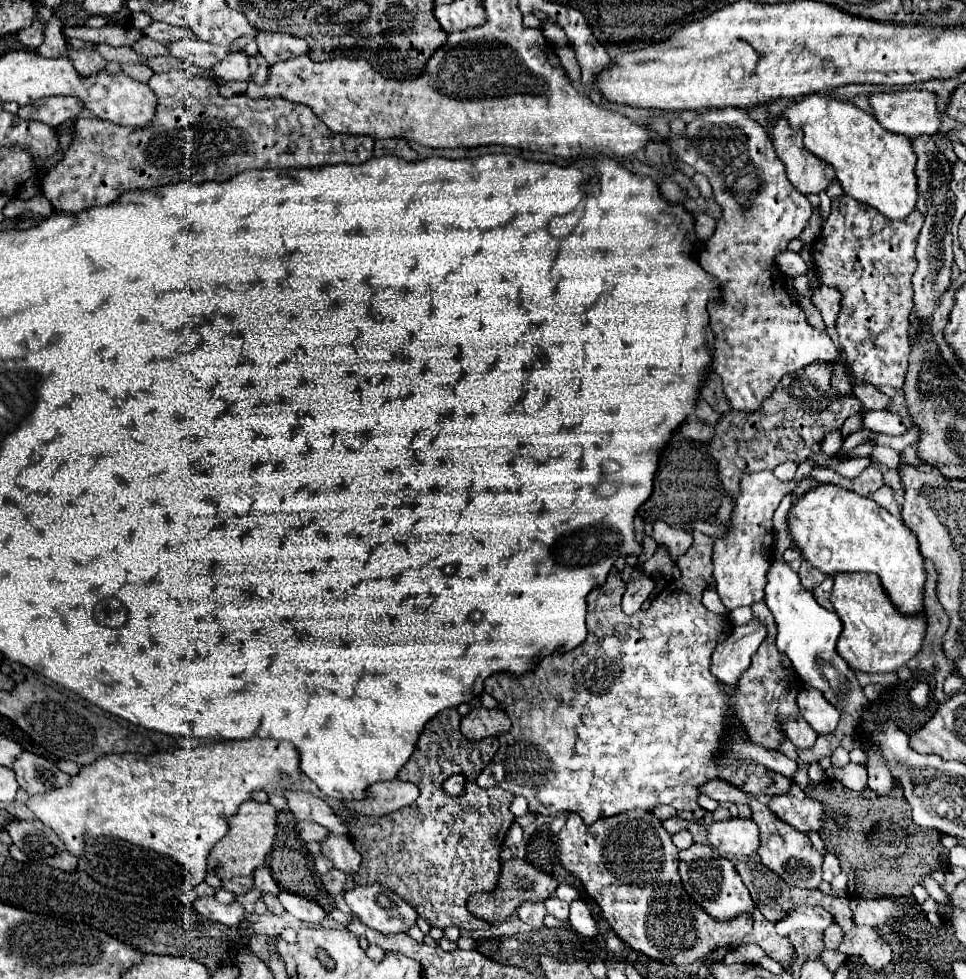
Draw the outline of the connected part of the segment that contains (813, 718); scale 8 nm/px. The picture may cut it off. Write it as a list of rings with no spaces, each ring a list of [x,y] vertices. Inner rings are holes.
[[[807,688],[807,690],[799,692],[797,704],[799,704],[801,716],[809,722],[809,726],[817,734],[831,734],[837,728],[841,714],[837,712],[837,708],[833,708],[823,698],[823,694],[819,690]]]

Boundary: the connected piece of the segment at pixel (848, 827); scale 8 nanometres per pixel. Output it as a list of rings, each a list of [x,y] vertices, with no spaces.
[[[839,782],[811,784],[811,786],[813,786],[813,792],[819,792],[819,802],[825,806],[825,810],[829,810],[829,816],[831,816],[831,812],[845,812],[845,816],[847,816],[845,828],[837,826],[837,822],[833,822],[829,818],[829,822],[825,824],[827,828],[823,828],[823,832],[821,832],[821,838],[825,842],[825,846],[829,848],[829,852],[833,852],[833,854],[837,852],[837,856],[841,858],[841,870],[853,878],[849,882],[849,890],[847,890],[851,898],[861,896],[863,892],[909,894],[915,884],[921,884],[935,870],[947,872],[949,850],[945,850],[939,844],[939,832],[931,830],[931,828],[921,828],[911,820],[911,808],[909,808],[909,804],[903,798],[903,792],[899,788],[895,788],[889,796],[877,796],[869,788],[863,792],[855,792],[855,790],[841,786]]]

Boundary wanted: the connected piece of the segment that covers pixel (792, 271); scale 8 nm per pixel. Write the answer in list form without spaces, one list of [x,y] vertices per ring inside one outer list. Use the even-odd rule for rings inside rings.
[[[785,250],[785,252],[781,252],[775,260],[777,260],[779,270],[781,270],[785,276],[789,276],[789,278],[795,278],[795,276],[799,276],[799,274],[807,274],[807,270],[809,270],[807,262],[801,258],[799,252]]]

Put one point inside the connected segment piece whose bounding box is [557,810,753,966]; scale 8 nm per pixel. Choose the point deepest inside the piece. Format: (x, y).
(627, 863)

